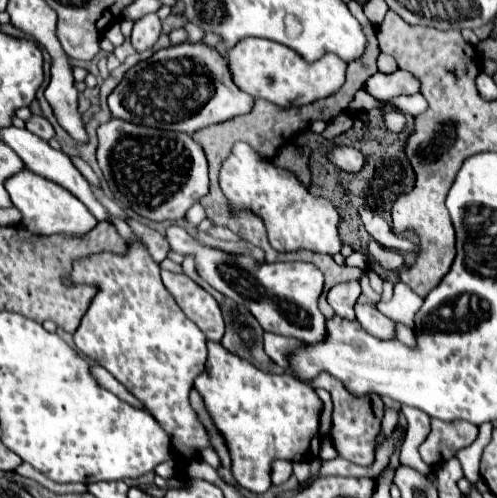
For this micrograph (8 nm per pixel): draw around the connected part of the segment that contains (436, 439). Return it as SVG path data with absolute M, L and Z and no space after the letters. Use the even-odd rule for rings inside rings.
M437 418L431 420L431 432L419 446L419 454L423 462L429 466L437 466L437 460L449 460L449 444L471 444L477 438L477 426L465 420L457 422L441 422Z

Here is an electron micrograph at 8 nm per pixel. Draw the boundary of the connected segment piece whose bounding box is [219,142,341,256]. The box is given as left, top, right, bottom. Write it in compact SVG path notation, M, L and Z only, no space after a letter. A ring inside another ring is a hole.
M243 142L235 144L233 154L223 162L219 182L231 212L249 210L259 216L267 228L269 244L277 252L313 250L333 256L341 250L341 240L337 236L339 214L333 204L325 198L311 196L291 172L275 168L269 160L261 160L251 146Z

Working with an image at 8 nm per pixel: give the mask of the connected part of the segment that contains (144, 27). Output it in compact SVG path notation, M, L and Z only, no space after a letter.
M147 14L135 22L131 32L131 44L137 52L143 52L157 42L159 34L161 34L161 20L157 18L157 14Z

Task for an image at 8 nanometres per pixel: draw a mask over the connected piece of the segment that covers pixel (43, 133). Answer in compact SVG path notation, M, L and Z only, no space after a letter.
M31 114L31 118L25 122L25 128L33 130L33 134L41 136L43 140L49 140L49 138L55 136L53 130L51 130L51 122L45 116L39 116L39 114Z

